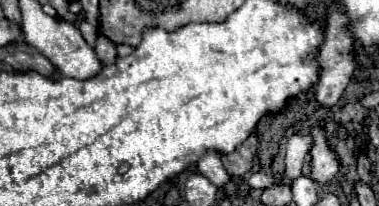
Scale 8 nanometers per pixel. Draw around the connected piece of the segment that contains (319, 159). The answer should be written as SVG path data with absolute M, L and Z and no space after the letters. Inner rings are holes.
M300 129L300 133L310 133L314 137L312 145L312 173L310 177L318 183L330 183L340 169L338 157L328 149L322 129Z

